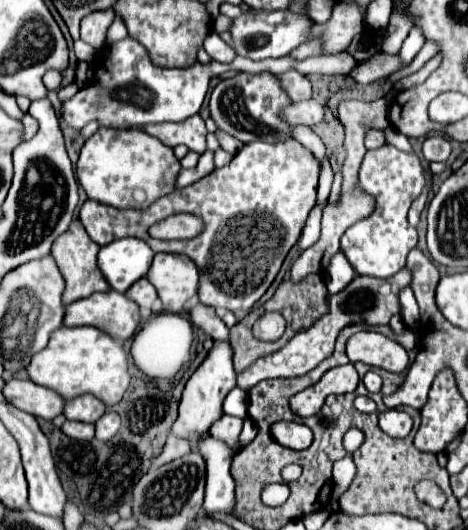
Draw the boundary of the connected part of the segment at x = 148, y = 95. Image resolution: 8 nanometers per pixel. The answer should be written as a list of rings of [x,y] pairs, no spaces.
[[[131,36],[111,44],[109,54],[101,58],[93,68],[93,80],[81,88],[73,98],[61,104],[61,120],[71,126],[73,130],[81,130],[89,122],[99,122],[101,128],[115,128],[115,130],[129,130],[147,124],[161,124],[161,122],[183,122],[185,118],[199,112],[205,94],[209,90],[209,82],[213,76],[225,74],[227,70],[245,70],[251,74],[271,72],[281,74],[289,68],[299,70],[301,74],[323,74],[323,76],[347,76],[355,68],[357,60],[349,52],[339,52],[337,56],[311,56],[303,62],[291,60],[289,56],[281,60],[245,60],[237,56],[233,64],[221,62],[207,62],[201,64],[199,60],[187,68],[161,68],[153,64],[149,52]]]

